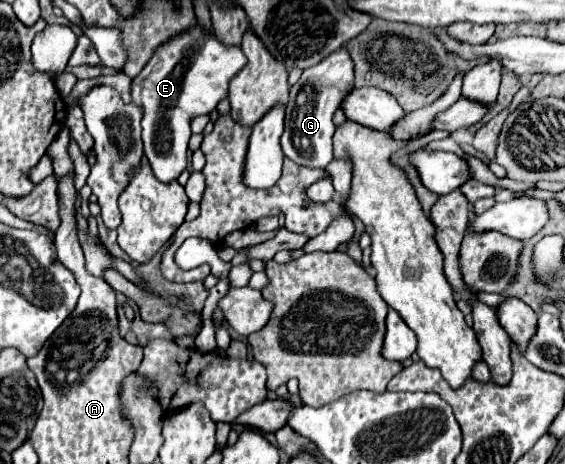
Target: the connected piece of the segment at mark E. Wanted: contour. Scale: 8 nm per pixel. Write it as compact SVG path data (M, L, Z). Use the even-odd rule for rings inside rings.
M194 23L164 41L148 59L144 69L132 79L132 103L142 109L144 155L160 181L174 181L186 169L192 119L212 113L216 105L228 97L232 77L236 77L246 63L248 59L238 45L224 45L212 29L206 31L200 23ZM162 123L170 131L166 137L160 137L158 133Z

